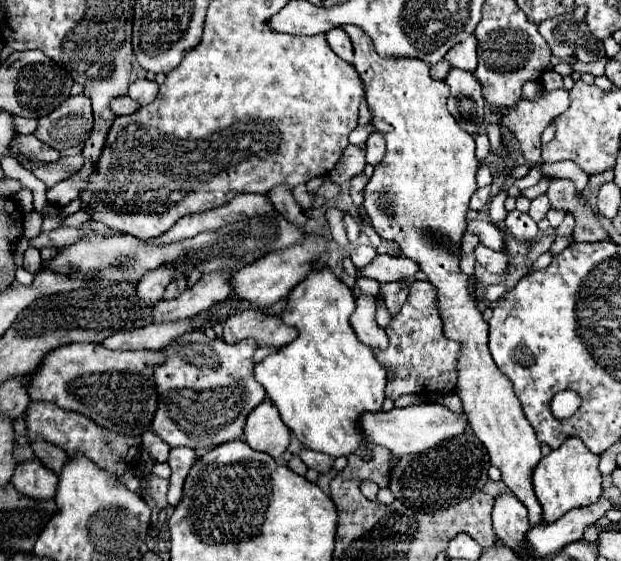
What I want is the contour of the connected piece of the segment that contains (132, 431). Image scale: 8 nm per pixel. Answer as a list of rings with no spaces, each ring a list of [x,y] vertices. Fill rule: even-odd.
[[[76,344],[56,350],[32,378],[32,400],[54,402],[74,410],[122,436],[142,436],[152,426],[158,406],[154,368],[166,362],[164,352],[110,350],[102,344]]]

